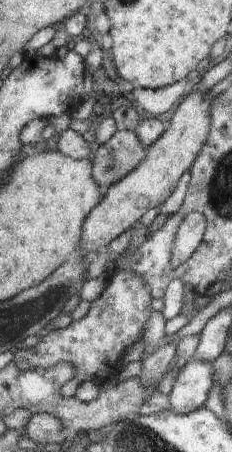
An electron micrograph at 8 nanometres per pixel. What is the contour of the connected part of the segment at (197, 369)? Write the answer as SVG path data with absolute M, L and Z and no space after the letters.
M193 358L187 361L176 372L176 380L169 394L171 403L170 410L173 410L176 414L183 415L203 406L205 401L207 401L209 389L211 389L214 383L213 374L214 367L212 366L212 362L208 362L207 360L194 360Z

